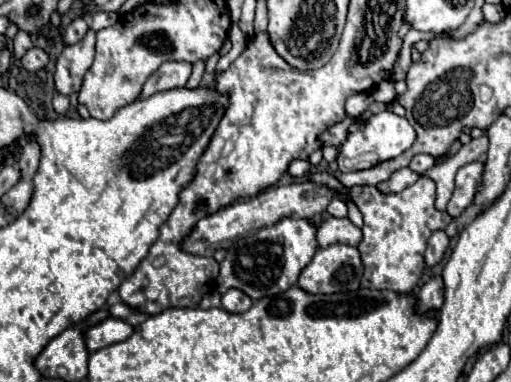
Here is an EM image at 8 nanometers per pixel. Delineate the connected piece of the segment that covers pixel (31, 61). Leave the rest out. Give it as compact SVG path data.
M33 46L31 50L25 52L25 56L21 58L21 66L29 72L37 72L39 68L43 68L47 64L47 54L43 48L37 48Z

